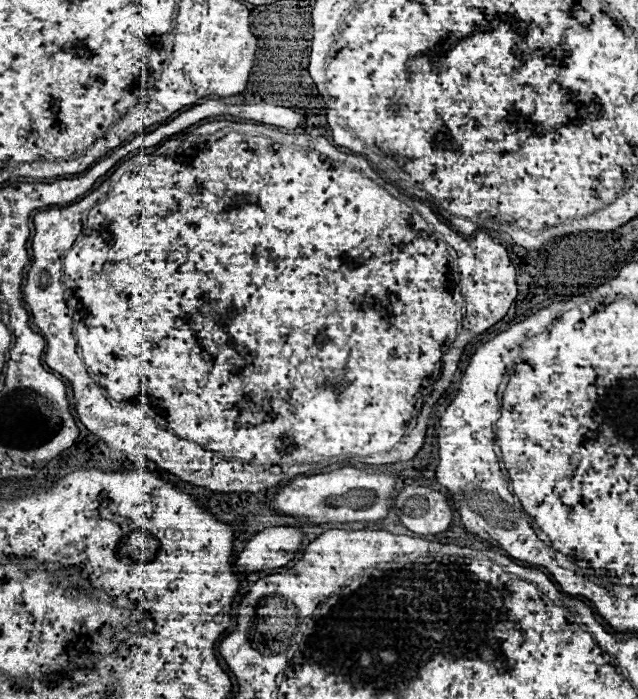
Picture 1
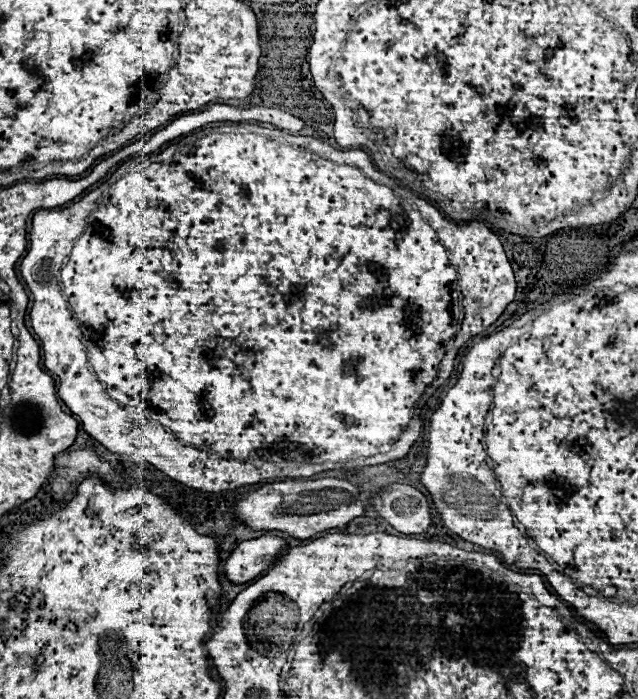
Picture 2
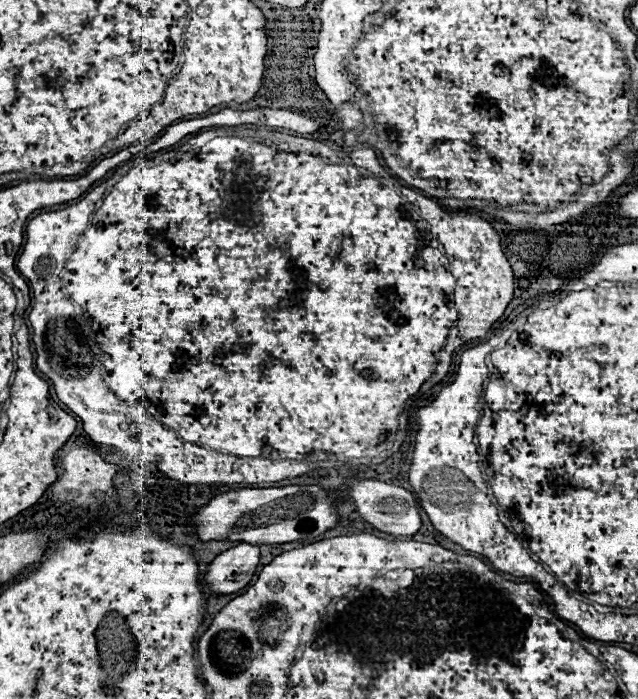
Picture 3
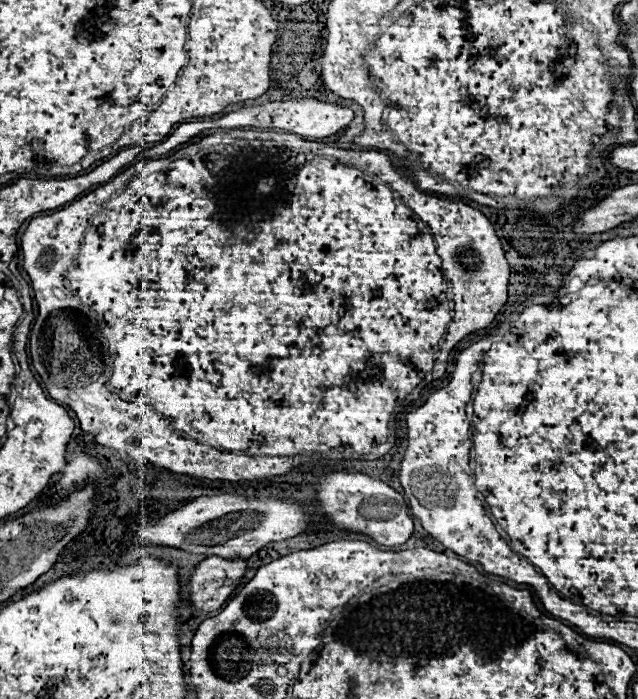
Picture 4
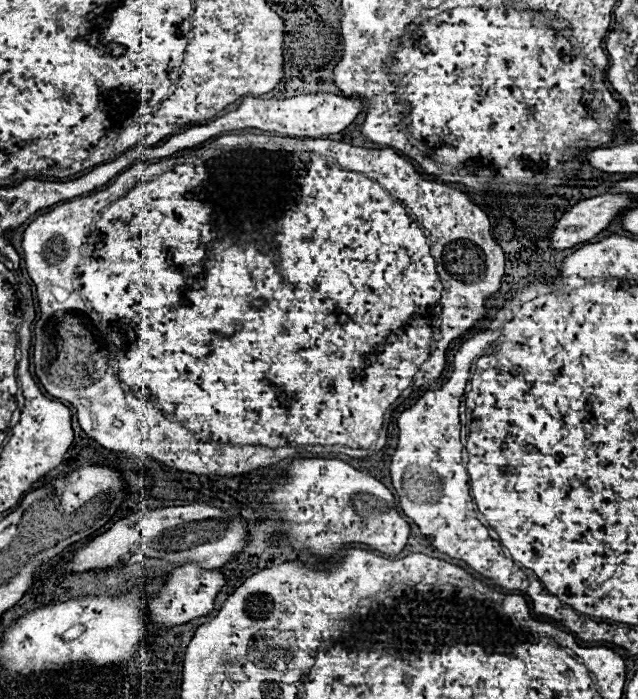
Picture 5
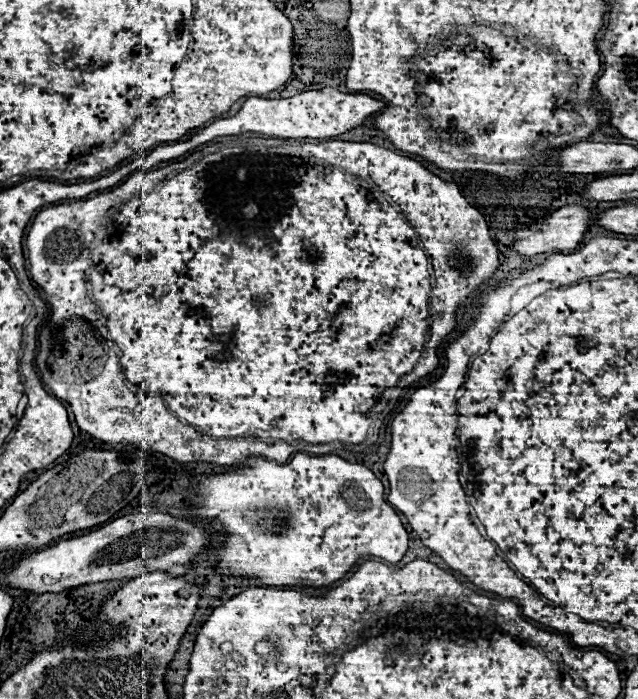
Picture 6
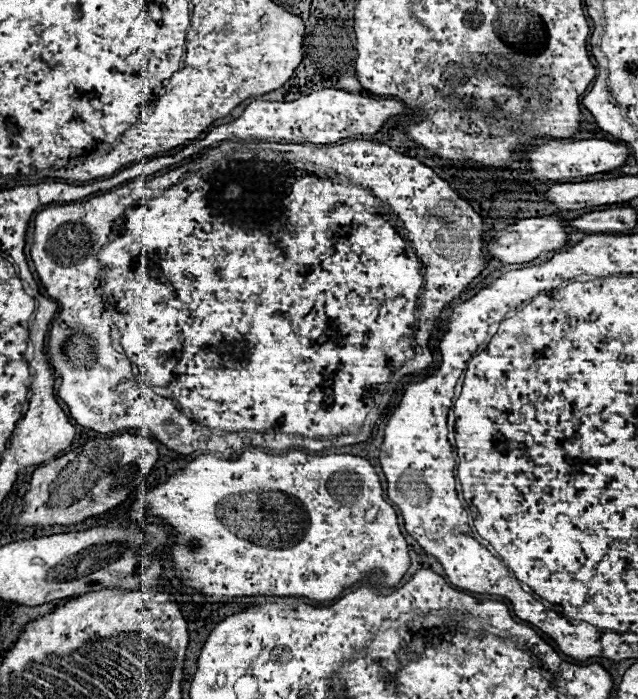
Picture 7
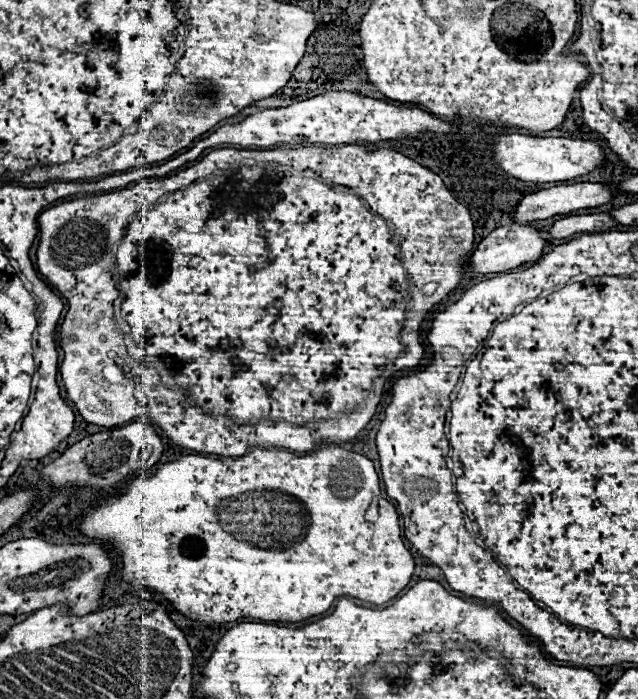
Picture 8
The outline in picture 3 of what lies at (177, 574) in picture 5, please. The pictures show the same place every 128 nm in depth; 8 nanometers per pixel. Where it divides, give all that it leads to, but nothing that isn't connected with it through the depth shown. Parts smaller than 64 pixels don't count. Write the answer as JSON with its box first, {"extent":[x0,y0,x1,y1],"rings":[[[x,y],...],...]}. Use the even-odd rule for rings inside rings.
{"extent":[204,544,260,594],"rings":[[[238,544],[222,554],[218,554],[208,572],[204,574],[204,582],[214,594],[232,594],[242,590],[254,576],[260,564],[260,546]]]}

